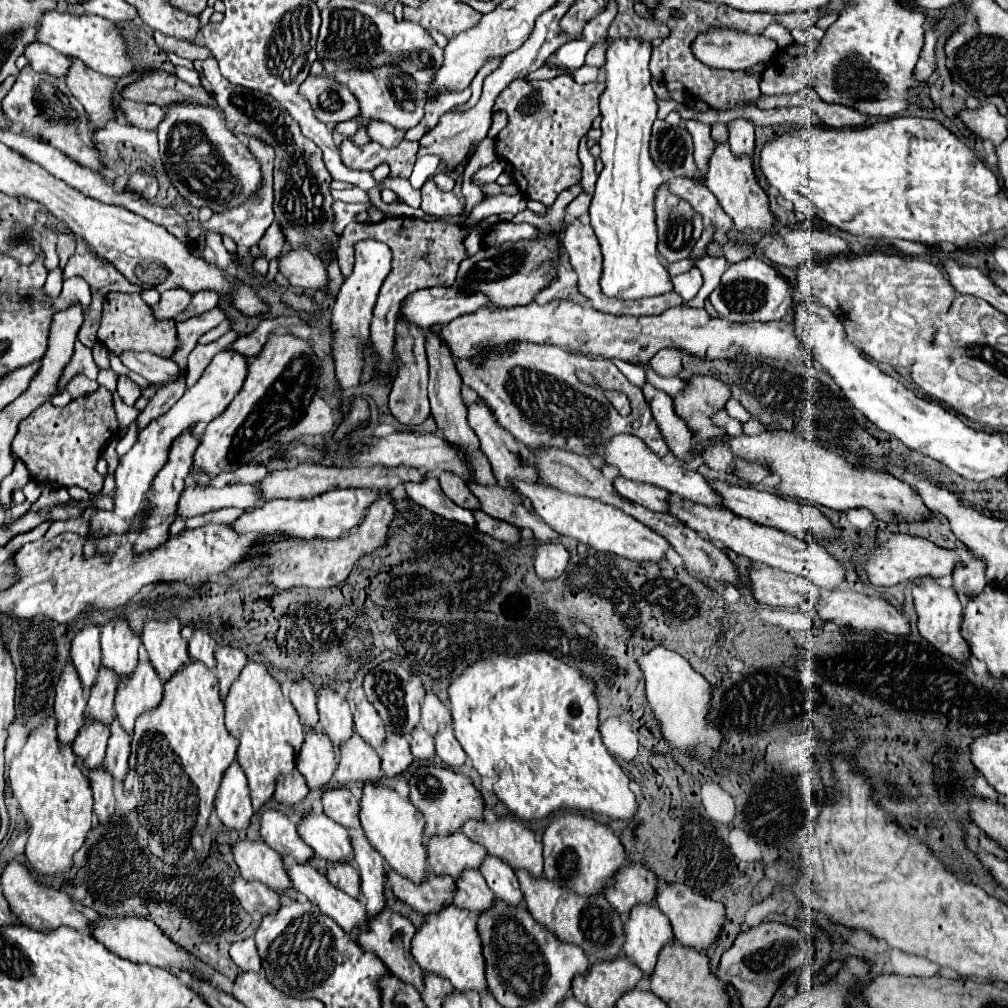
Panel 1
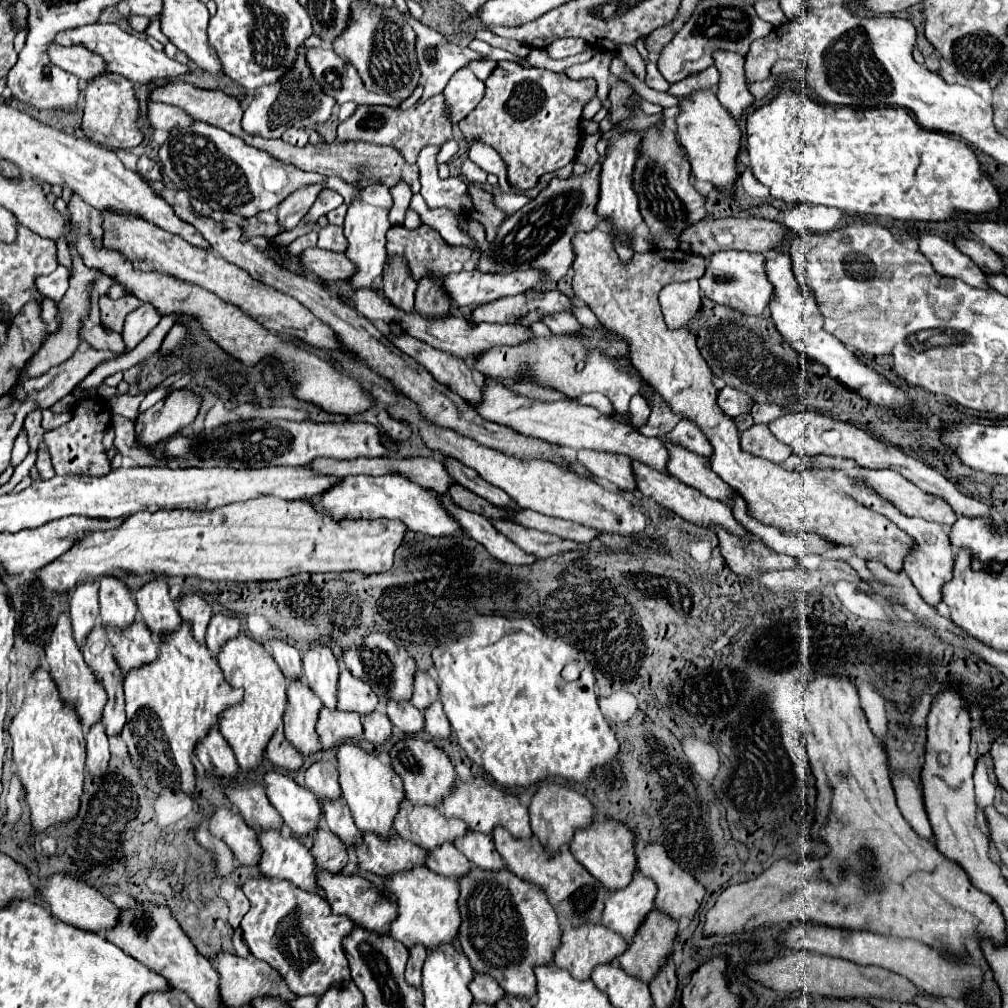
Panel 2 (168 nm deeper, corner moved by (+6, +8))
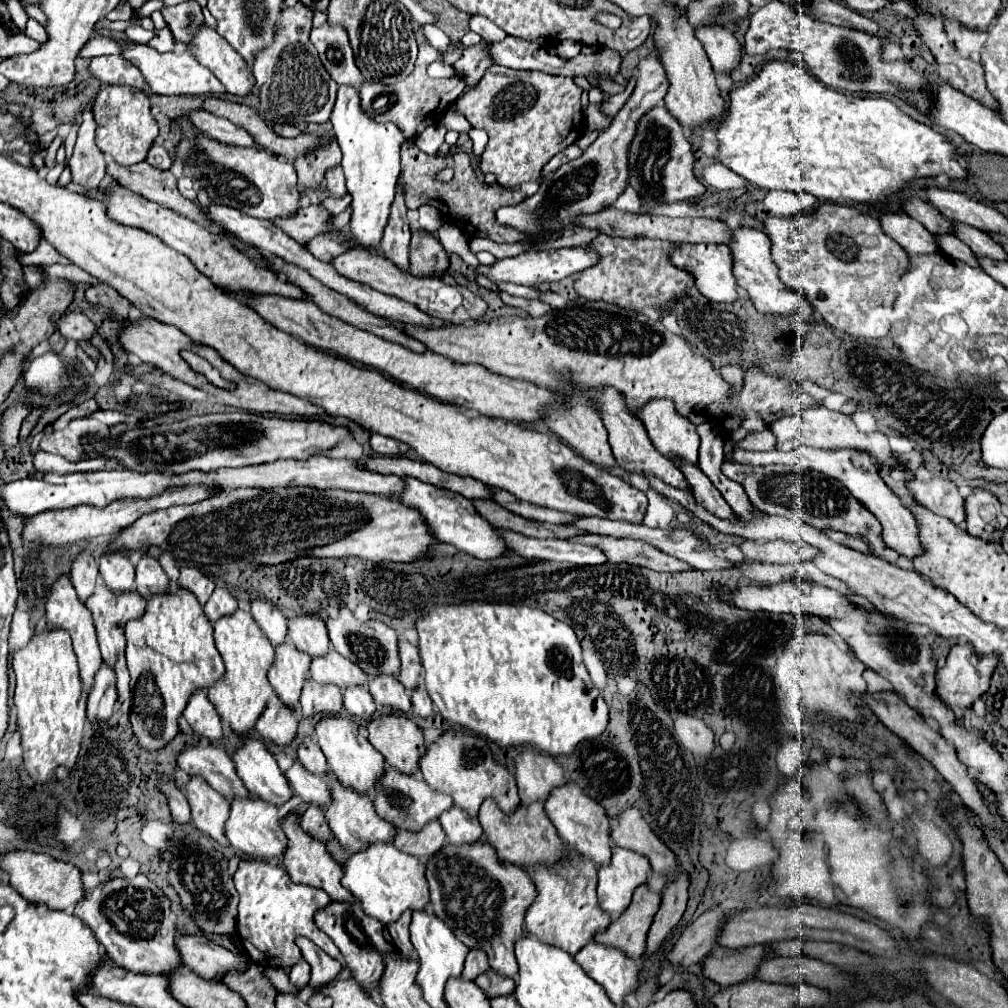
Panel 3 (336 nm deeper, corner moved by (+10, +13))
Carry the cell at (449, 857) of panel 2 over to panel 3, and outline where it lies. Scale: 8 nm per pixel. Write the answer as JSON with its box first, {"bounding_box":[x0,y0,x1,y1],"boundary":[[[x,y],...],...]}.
{"bounding_box":[394,820,444,858],"boundary":[[[430,820],[428,824],[424,824],[424,828],[410,832],[410,830],[396,830],[396,838],[394,844],[412,856],[418,858],[428,858],[432,856],[436,850],[440,850],[440,846],[444,846],[444,830],[440,826],[438,820]]]}

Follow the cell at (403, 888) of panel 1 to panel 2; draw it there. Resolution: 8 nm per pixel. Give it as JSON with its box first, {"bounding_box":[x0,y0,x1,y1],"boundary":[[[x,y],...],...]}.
{"bounding_box":[354,833,428,879],"boundary":[[[364,833],[354,849],[360,869],[376,873],[382,879],[410,871],[412,867],[422,867],[428,859],[428,851],[400,839],[398,835],[392,835],[392,839],[380,839],[378,835]]]}

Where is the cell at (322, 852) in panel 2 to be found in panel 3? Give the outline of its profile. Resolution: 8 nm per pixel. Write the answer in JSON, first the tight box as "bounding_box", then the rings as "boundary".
{"bounding_box":[300,804,332,842],"boundary":[[[308,804],[306,812],[300,818],[300,826],[320,842],[332,836],[332,832],[328,830],[328,822],[324,822],[324,810],[320,810],[318,804]]]}

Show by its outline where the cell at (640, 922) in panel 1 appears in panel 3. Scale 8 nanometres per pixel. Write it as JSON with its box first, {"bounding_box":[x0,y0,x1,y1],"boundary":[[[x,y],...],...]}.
{"bounding_box":[598,846,650,916],"boundary":[[[612,846],[610,864],[598,866],[598,904],[610,916],[618,916],[628,908],[632,890],[646,884],[650,862],[646,856]]]}

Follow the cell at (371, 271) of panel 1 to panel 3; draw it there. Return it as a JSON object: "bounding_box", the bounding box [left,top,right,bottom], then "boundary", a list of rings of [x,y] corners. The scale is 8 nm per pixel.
{"bounding_box":[330,86,406,246],"boundary":[[[338,86],[330,122],[334,126],[334,136],[342,154],[346,156],[341,166],[346,176],[346,188],[352,194],[350,234],[362,246],[378,246],[394,200],[394,186],[400,176],[400,148],[406,138],[396,124],[380,124],[368,118],[360,106],[360,94],[354,86]]]}

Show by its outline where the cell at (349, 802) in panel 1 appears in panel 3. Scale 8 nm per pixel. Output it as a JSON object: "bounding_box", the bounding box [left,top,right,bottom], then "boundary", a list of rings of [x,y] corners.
{"bounding_box":[298,738,328,776],"boundary":[[[304,738],[304,742],[298,746],[298,758],[314,774],[322,774],[324,776],[328,772],[326,758],[324,758],[318,742],[312,740],[312,738]]]}

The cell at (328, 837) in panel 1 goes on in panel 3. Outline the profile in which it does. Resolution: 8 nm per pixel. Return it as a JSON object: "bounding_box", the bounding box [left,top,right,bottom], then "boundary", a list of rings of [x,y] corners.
{"bounding_box":[230,738,292,806],"boundary":[[[248,738],[232,752],[230,758],[238,778],[250,794],[256,794],[258,798],[264,798],[276,806],[282,806],[292,798],[284,772],[278,768],[274,756],[266,750],[262,740]]]}

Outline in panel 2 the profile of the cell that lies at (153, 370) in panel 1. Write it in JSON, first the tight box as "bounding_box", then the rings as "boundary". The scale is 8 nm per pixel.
{"bounding_box":[82,325,126,353],"boundary":[[[102,325],[96,327],[82,327],[82,339],[88,341],[94,349],[102,349],[102,351],[114,351],[114,353],[124,353],[126,345],[120,333],[114,333]]]}

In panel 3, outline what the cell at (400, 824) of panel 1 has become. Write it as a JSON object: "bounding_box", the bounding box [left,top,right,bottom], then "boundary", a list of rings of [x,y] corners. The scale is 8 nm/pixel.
{"bounding_box":[316,716,384,794],"boundary":[[[324,716],[316,724],[316,736],[330,770],[336,772],[340,782],[346,782],[346,786],[360,790],[360,794],[370,792],[372,786],[378,782],[380,774],[384,772],[384,756],[372,748],[360,726],[344,716]]]}

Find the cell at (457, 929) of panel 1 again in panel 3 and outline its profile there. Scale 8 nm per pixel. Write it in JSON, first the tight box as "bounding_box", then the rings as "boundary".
{"bounding_box":[342,842,428,924],"boundary":[[[374,842],[366,850],[350,854],[342,868],[342,886],[348,888],[356,900],[360,900],[360,906],[368,916],[384,924],[400,918],[406,908],[422,910],[428,904],[424,862],[420,862],[416,856],[404,854],[392,842]]]}

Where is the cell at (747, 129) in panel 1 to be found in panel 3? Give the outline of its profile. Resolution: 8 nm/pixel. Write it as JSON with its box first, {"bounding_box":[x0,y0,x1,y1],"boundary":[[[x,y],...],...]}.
{"bounding_box":[696,24,742,74],"boundary":[[[722,24],[700,26],[696,30],[696,38],[702,42],[716,72],[730,74],[738,66],[742,50],[730,28],[722,26]]]}

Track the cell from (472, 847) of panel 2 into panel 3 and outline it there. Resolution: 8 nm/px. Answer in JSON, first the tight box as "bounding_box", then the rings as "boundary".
{"bounding_box":[438,806,482,844],"boundary":[[[452,806],[450,810],[442,812],[438,816],[438,822],[442,824],[448,842],[452,844],[468,844],[474,842],[478,838],[482,838],[482,830],[480,830],[480,822],[476,816],[468,816],[462,808]]]}

